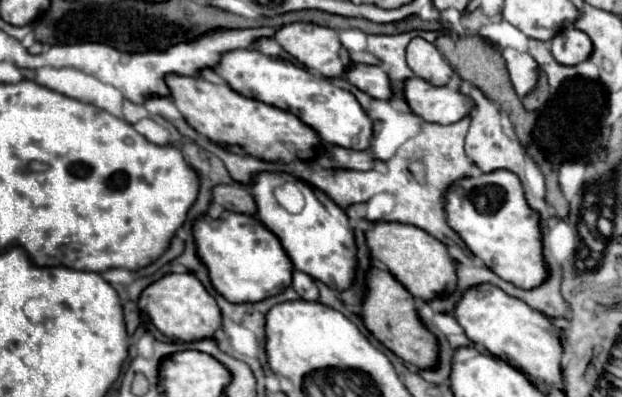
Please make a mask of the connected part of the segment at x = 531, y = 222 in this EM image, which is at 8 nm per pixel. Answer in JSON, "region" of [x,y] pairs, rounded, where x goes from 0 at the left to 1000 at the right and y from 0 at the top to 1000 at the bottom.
{"region":[[[802,426],[728,461],[715,491],[722,567],[741,592],[760,642],[780,657],[805,703],[838,728],[860,728],[879,698],[867,537],[850,521],[841,466],[822,431]]]}

